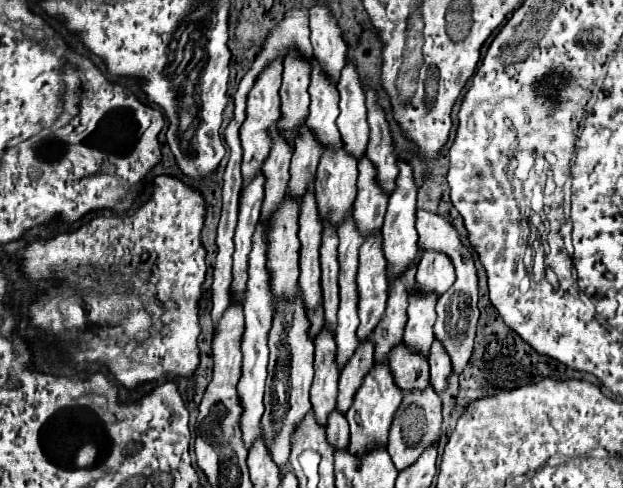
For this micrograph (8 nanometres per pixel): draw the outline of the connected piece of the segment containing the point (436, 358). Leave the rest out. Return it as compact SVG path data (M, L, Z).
M435 341L431 347L429 367L431 367L431 385L435 387L435 393L441 395L447 387L447 377L451 375L451 361L439 341Z

